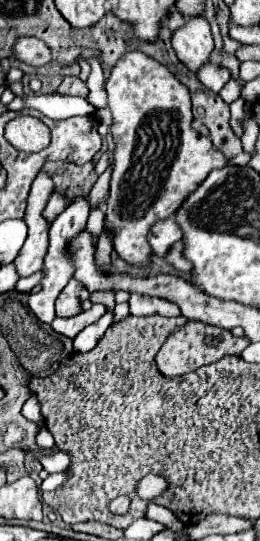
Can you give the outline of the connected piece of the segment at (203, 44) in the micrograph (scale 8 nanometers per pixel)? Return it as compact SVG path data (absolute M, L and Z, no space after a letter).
M204 16L186 18L184 26L172 32L172 48L176 50L176 56L188 66L188 70L196 72L202 64L206 64L208 54L214 48L208 20Z

